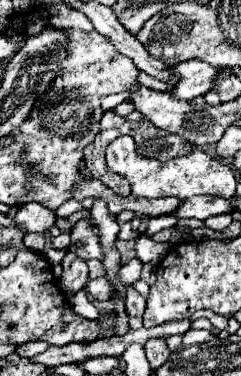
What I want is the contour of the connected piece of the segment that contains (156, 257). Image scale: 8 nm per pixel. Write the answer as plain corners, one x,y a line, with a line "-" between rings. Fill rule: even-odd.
140,236
136,240
136,256
142,262
160,262
170,252
170,244
158,244
150,236

